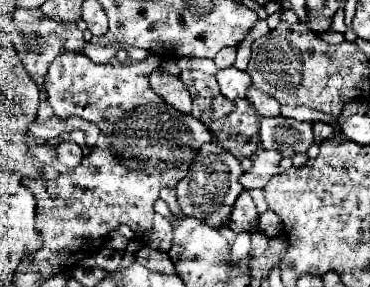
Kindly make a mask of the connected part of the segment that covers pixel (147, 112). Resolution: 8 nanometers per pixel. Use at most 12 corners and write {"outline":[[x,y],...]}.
{"outline":[[61,53],[59,117],[97,123],[81,165],[23,179],[37,225],[99,241],[153,226],[211,133],[151,89],[159,57]]}

